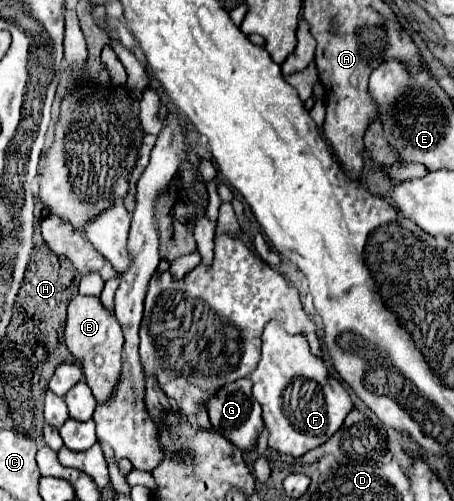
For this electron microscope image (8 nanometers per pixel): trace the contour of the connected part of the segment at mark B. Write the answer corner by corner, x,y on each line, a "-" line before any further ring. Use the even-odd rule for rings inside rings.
77,295
69,301
67,307
67,325
65,325
65,343
71,355
81,363
87,385
93,391
93,397
101,403
111,397
113,387
117,385
121,373
121,349
123,333
117,317
103,307
99,297

